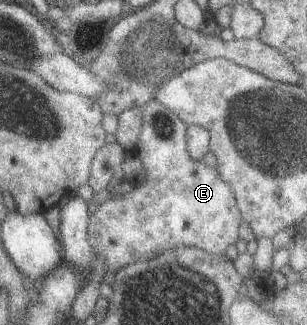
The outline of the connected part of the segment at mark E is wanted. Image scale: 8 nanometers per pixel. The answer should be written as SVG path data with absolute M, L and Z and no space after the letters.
M154 99L147 101L140 109L141 130L134 148L145 176L137 186L133 184L131 190L119 198L110 193L108 199L101 201L88 217L86 233L93 256L101 258L107 270L116 271L135 260L179 247L195 247L209 254L223 255L227 246L235 244L242 224L229 184L217 176L215 167L207 166L202 160L193 160L187 154L187 125L175 113Z

